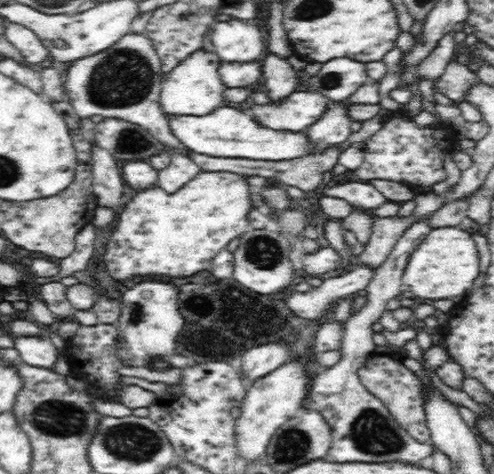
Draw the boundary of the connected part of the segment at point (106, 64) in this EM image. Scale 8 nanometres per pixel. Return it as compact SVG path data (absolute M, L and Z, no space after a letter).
M144 32L125 34L110 48L75 60L68 68L66 81L66 99L74 106L80 120L94 118L96 115L105 118L127 120L132 124L139 124L150 131L152 136L168 147L171 152L178 152L191 158L189 148L186 148L177 136L174 136L169 119L161 111L160 84L164 74L160 71L162 63L152 47L152 41Z

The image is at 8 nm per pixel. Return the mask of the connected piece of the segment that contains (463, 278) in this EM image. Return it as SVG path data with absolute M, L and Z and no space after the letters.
M457 227L432 229L410 255L402 274L402 286L414 292L417 301L444 300L464 294L478 276L478 250L471 234Z

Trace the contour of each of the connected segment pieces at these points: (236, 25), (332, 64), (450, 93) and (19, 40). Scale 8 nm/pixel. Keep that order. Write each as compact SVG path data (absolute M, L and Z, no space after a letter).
M237 18L213 24L210 40L217 58L228 63L260 61L267 48L257 24L244 24Z
M346 57L322 63L320 71L310 78L309 82L303 83L307 90L320 93L330 102L340 102L352 96L356 88L360 88L360 85L370 79L363 62Z
M452 60L445 68L444 74L432 81L432 89L458 104L462 102L466 88L476 84L478 80L474 71L467 65Z
M8 23L5 35L10 44L24 57L24 64L39 69L40 62L48 59L48 50L30 29L16 23Z

